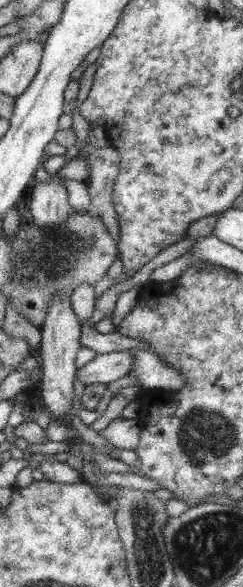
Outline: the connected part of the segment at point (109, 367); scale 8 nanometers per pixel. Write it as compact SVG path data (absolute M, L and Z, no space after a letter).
M128 351L97 354L92 361L77 371L76 377L85 386L90 383L107 384L126 376L133 360Z

